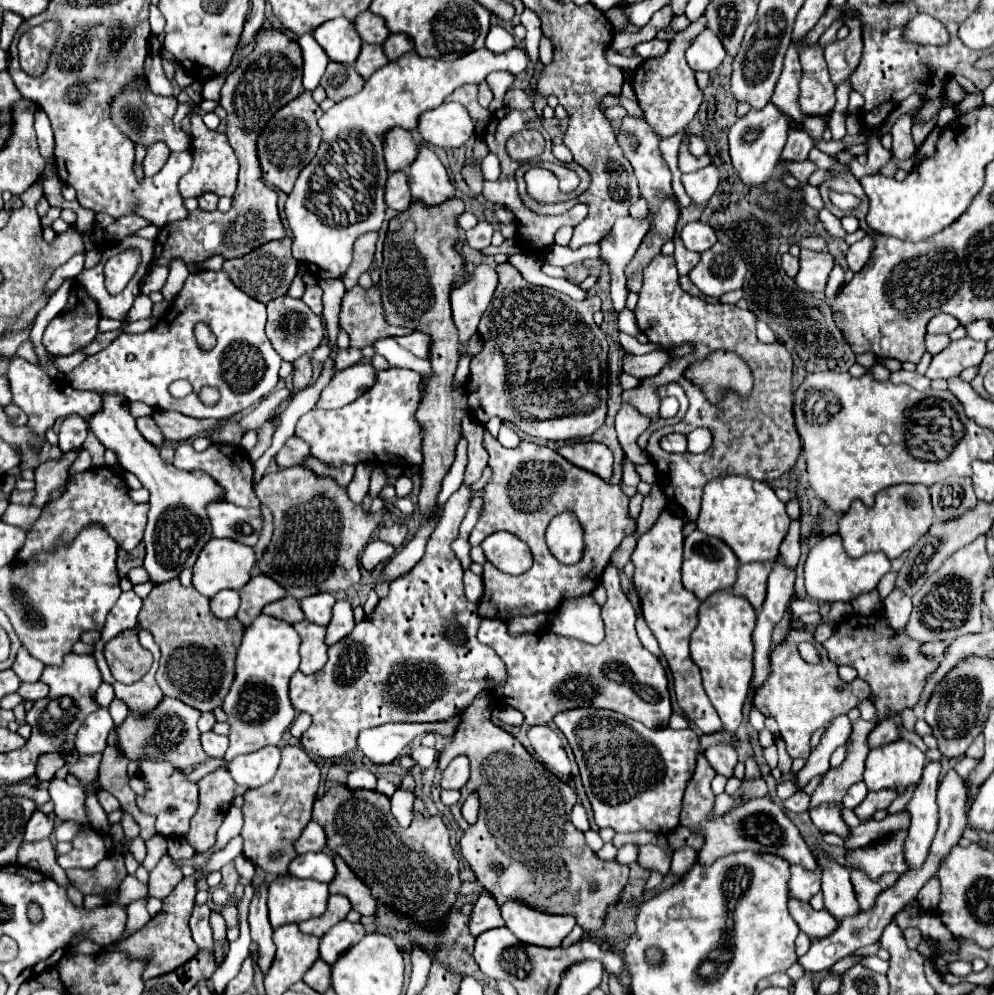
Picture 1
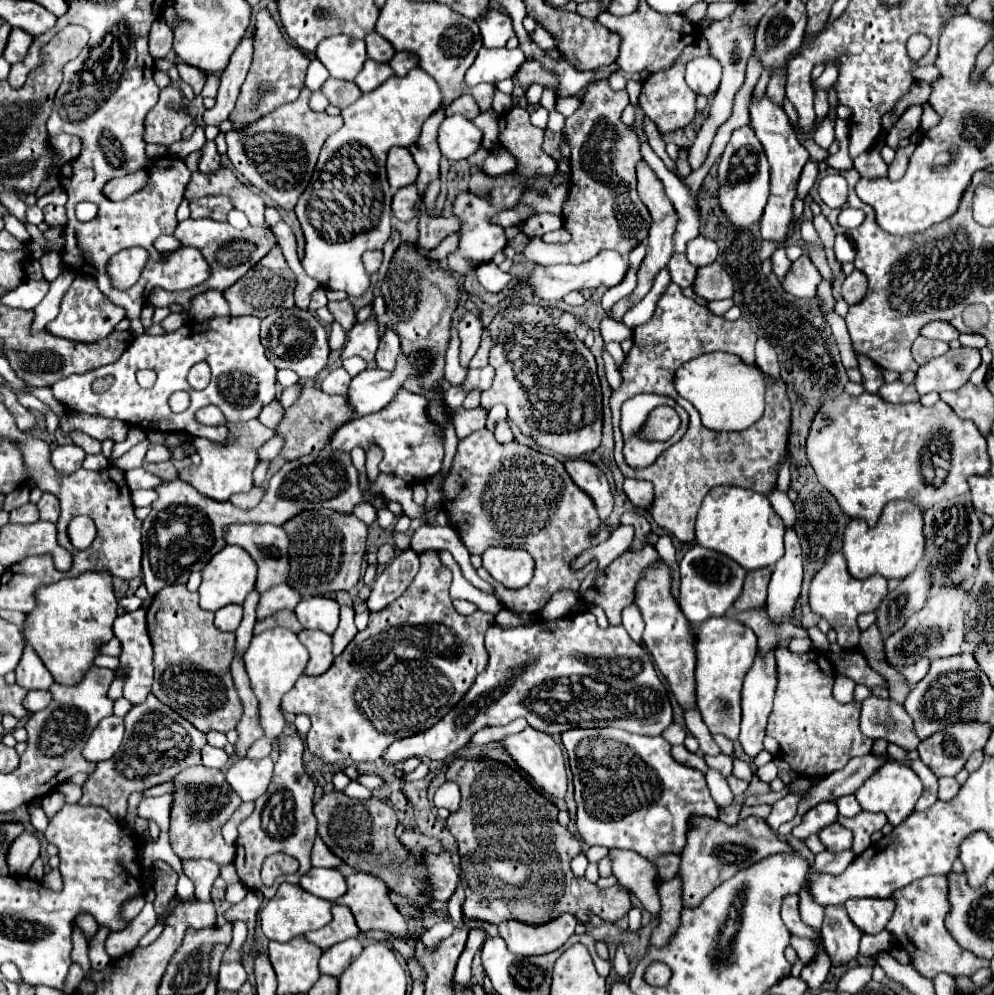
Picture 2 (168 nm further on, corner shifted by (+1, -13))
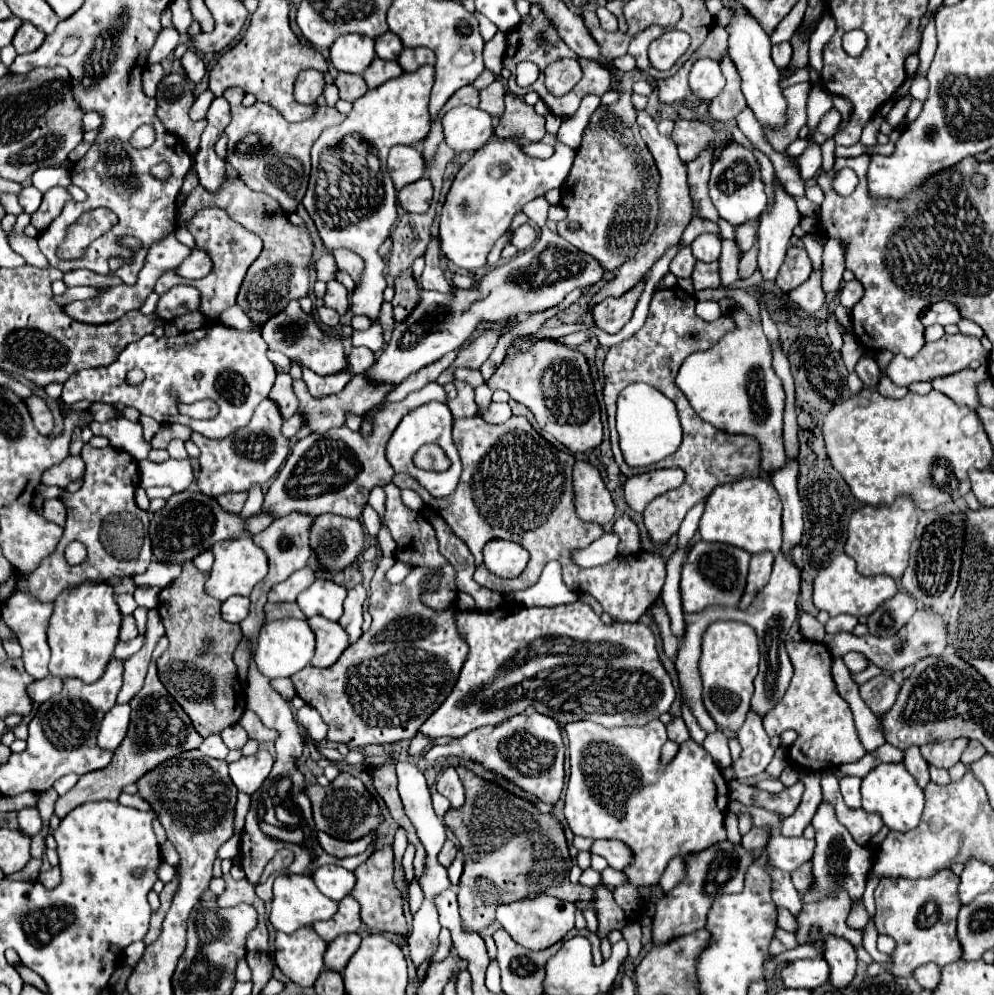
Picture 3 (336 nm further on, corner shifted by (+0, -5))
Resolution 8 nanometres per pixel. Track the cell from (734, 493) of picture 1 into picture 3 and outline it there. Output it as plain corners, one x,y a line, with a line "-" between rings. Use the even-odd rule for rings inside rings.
764,477
740,479
736,483
718,485
708,501
700,519
702,541
720,541
736,545
748,553
772,551
778,553
782,547
782,503
774,485

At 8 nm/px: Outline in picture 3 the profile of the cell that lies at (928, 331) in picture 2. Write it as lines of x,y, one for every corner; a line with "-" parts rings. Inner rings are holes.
940,301
940,303
934,303
928,307
928,311
924,313
922,317
922,323
928,327
928,325
934,325
934,323
940,323
940,325
950,325
950,323
958,323
962,319
958,307
950,301

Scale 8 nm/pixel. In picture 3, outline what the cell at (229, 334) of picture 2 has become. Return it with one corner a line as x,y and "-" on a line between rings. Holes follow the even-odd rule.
216,323
176,337
156,339
154,335
146,335
140,341
130,343
112,365
74,373
74,377
64,383
62,401
66,405
78,401
122,401
124,405
136,407
142,415
154,417
158,423
180,423
214,439
228,437
236,433
236,429
248,425
254,409
268,397
274,385
276,367
268,361
266,349
268,345
258,331
244,333
-
134,367
146,373
146,379
140,385
126,383
126,373
-
196,373
202,377
194,379
-
198,399
212,399
220,409
218,415
208,421
196,421
178,413
176,401
194,403

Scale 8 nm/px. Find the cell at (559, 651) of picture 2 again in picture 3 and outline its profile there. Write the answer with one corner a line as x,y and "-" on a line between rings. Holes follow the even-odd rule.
574,601
574,603
568,603
568,605
558,605
558,607
500,607
496,611
476,611
476,609
456,609
454,611
454,621
458,625
458,631
462,635
462,639
466,641
470,653
462,665
462,671
458,675
458,681
450,693
450,697
446,697
446,701
442,703
442,707
438,707
432,717
422,725
420,733
424,735
430,735
430,737
462,737
466,733
470,733
472,729
478,729
478,727
484,727
484,725
498,725
500,721
508,719
508,717
514,717
514,713
524,713
528,707
534,707
538,713
544,713
544,715
550,715
554,717
558,723
566,725
566,723
572,723
572,721
582,721
582,719
588,719
588,721
594,721
594,723
600,723
604,727
626,727
626,725
644,725
646,721
652,721
656,719
658,715
666,713
674,701
674,687
672,687
672,681
658,657
658,651
656,651
656,637
650,629
650,625
646,623
614,623
614,625
604,625
600,621
600,617
582,601

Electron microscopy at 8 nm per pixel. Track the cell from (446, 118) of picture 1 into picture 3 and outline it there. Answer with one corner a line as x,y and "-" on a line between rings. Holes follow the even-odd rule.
468,105
450,109
444,119
444,137
446,143
456,151
476,151
486,145
492,137
492,117

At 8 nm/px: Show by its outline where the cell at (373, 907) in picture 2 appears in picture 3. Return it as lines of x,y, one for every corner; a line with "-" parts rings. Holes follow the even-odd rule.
382,845
380,849
376,849
356,871
356,887
352,889
352,897
360,903
362,907
362,921
376,931
382,933
394,933
394,935
408,935
408,925
404,919
404,907
402,907
402,897
398,893
398,889
392,883
392,845

